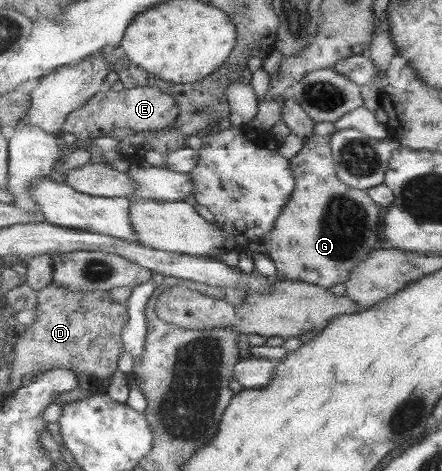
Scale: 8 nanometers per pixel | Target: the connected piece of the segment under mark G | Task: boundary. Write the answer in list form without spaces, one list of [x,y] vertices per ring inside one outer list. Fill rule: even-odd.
[[[331,135],[314,136],[303,142],[302,149],[290,159],[297,178],[297,189],[276,220],[273,231],[262,241],[277,271],[274,277],[290,281],[303,281],[324,288],[350,281],[352,271],[360,262],[370,258],[378,244],[380,207],[366,190],[349,187],[337,177],[337,165],[331,146]]]

